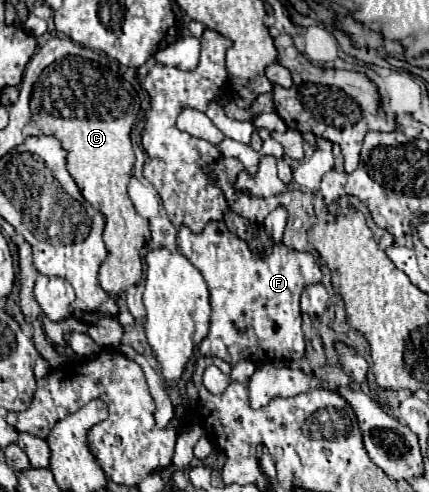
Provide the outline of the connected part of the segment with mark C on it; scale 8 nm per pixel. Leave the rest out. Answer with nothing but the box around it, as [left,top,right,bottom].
[33,45,151,295]

